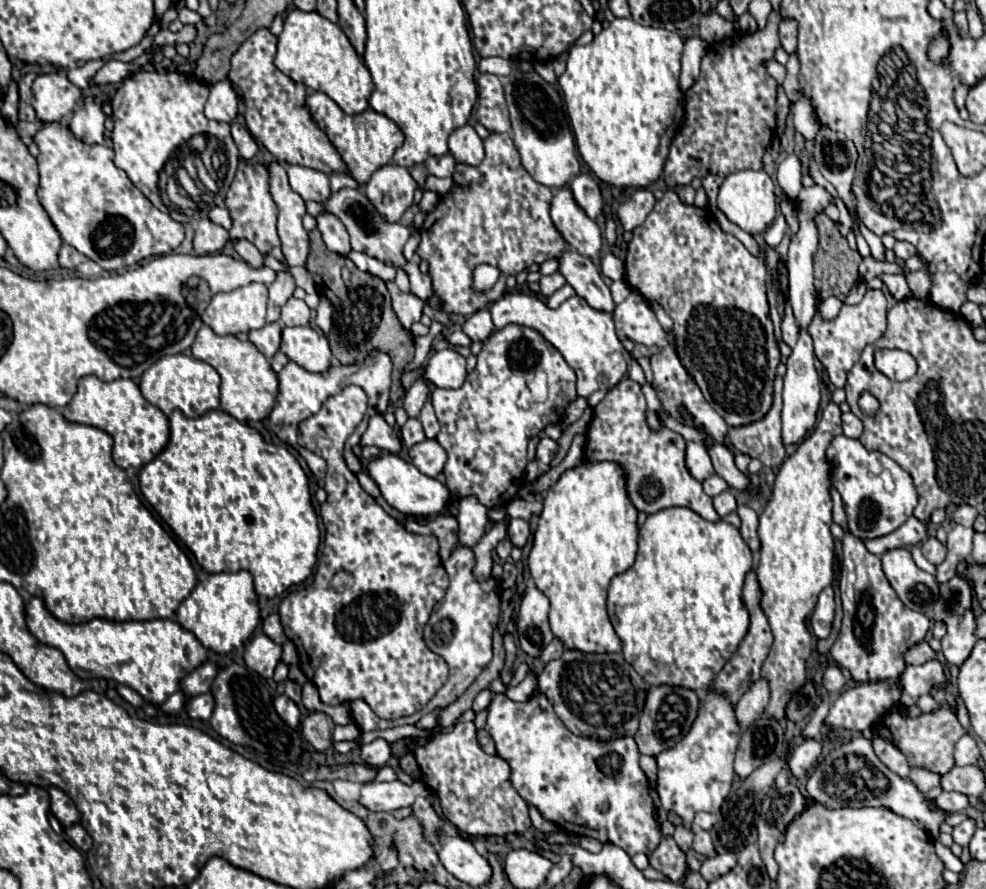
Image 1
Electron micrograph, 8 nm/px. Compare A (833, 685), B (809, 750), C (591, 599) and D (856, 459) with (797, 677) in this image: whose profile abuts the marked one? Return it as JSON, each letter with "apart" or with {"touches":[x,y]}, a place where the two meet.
{"A":"apart","B":"apart","C":"apart","D":{"touches":[829,460]}}

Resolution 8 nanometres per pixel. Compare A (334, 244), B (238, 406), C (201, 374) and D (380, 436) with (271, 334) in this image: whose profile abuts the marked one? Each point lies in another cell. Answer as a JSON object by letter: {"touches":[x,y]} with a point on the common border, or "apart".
{"A":"apart","B":{"touches":[259,350]},"C":"apart","D":"apart"}

